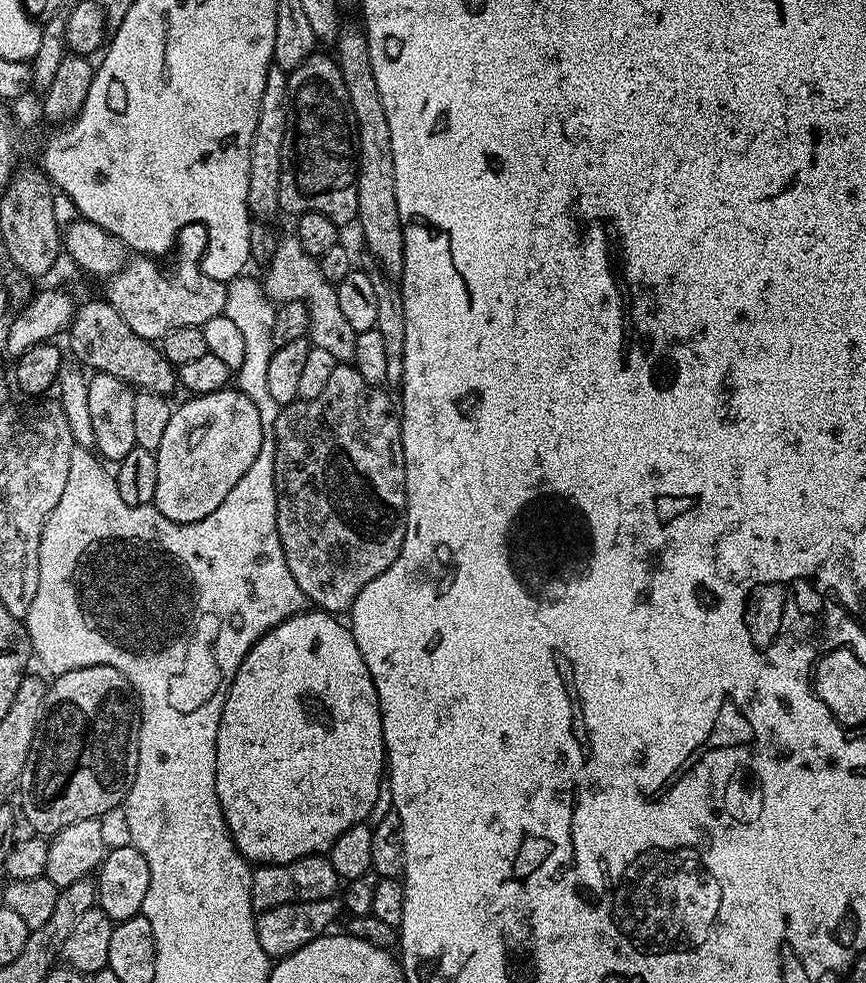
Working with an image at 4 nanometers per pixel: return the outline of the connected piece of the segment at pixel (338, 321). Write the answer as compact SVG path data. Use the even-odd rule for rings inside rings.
M288 234L288 237L281 239L274 256L263 269L264 278L262 285L265 295L273 302L295 301L302 298L302 302L308 307L308 335L307 339L313 345L329 354L334 354L338 362L352 362L356 359L356 337L357 332L350 322L342 314L338 306L338 294L336 285L331 284L322 274L319 259L306 250L296 241L295 235ZM284 296L284 297L283 297Z

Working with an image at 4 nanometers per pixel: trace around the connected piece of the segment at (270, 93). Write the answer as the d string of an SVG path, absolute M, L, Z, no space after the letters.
M273 66L268 71L266 90L262 90L262 106L258 110L258 126L250 146L250 186L248 210L253 217L270 218L280 208L278 190L282 174L282 146L288 125L288 73Z

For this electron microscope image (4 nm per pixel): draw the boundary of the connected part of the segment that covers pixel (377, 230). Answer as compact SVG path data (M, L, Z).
M341 27L334 45L334 59L340 68L346 94L350 94L354 121L358 186L356 220L360 224L360 232L364 235L364 244L369 254L376 259L373 261L389 277L398 278L404 269L404 239L398 218L398 197L394 194L394 150L390 146L390 125L386 122L386 110L382 110L378 82L374 82L374 70L370 66L368 37L359 27Z

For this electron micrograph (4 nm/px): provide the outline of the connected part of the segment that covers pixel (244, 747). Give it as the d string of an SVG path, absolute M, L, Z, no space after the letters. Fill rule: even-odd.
M305 610L270 629L257 644L253 644L242 666L238 666L238 674L234 674L234 682L228 691L224 709L220 712L216 739L218 802L222 806L228 835L232 837L244 859L256 866L289 864L301 860L303 856L327 854L334 842L338 842L338 838L342 838L342 834L350 830L350 826L365 823L371 817L378 802L378 794L386 780L386 753L376 687L370 678L370 670L366 670L366 662L354 642L351 627L347 623L339 624L336 620L339 619L330 612Z

